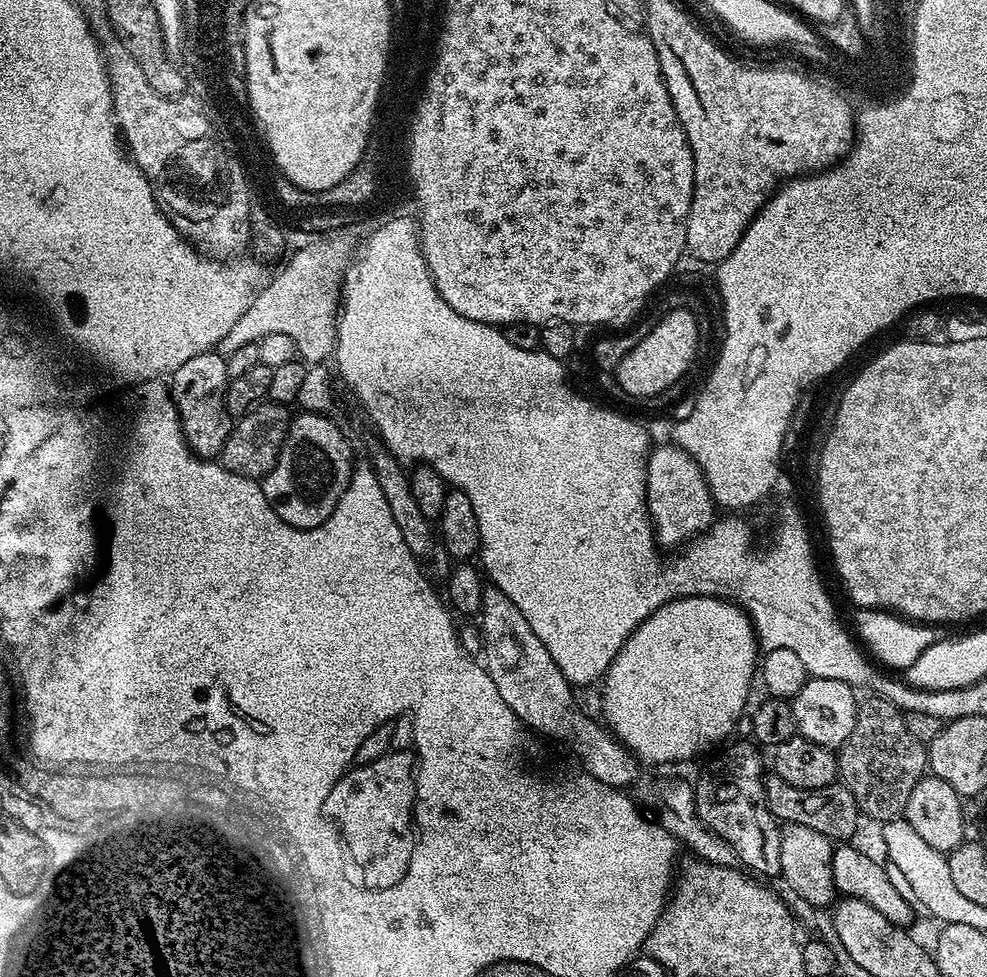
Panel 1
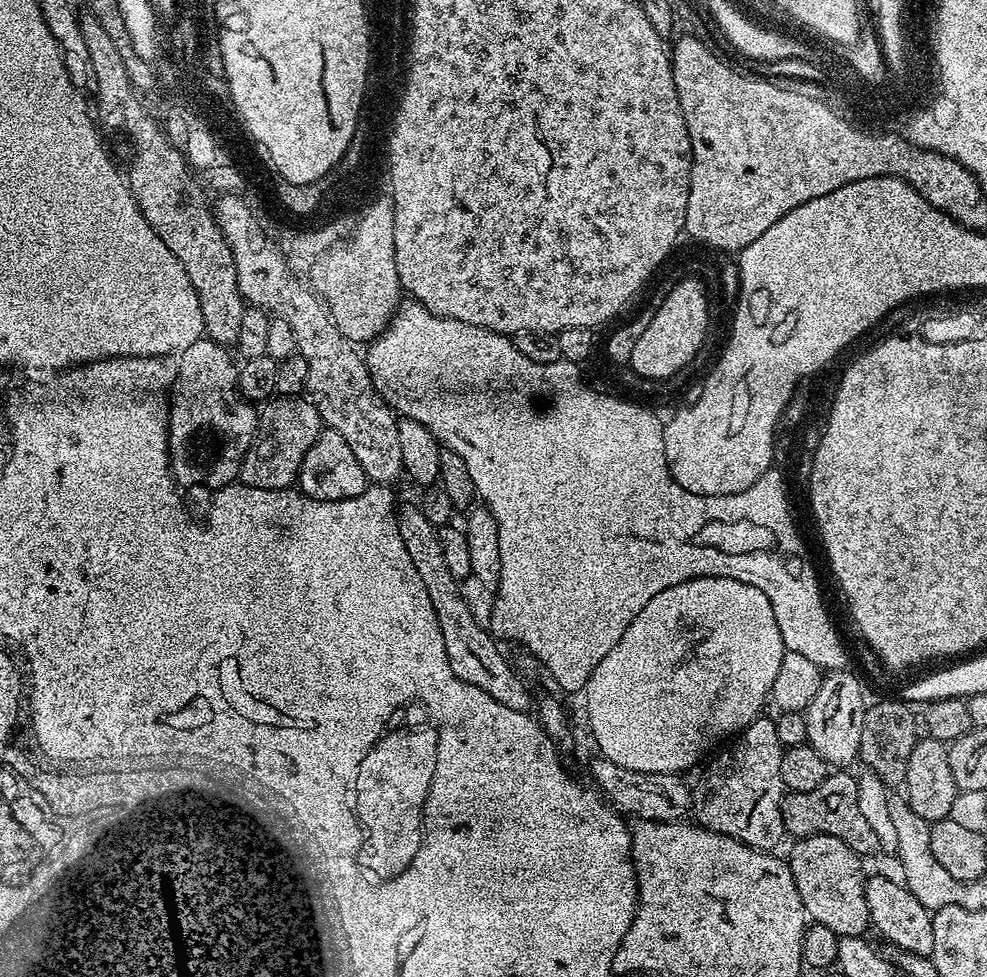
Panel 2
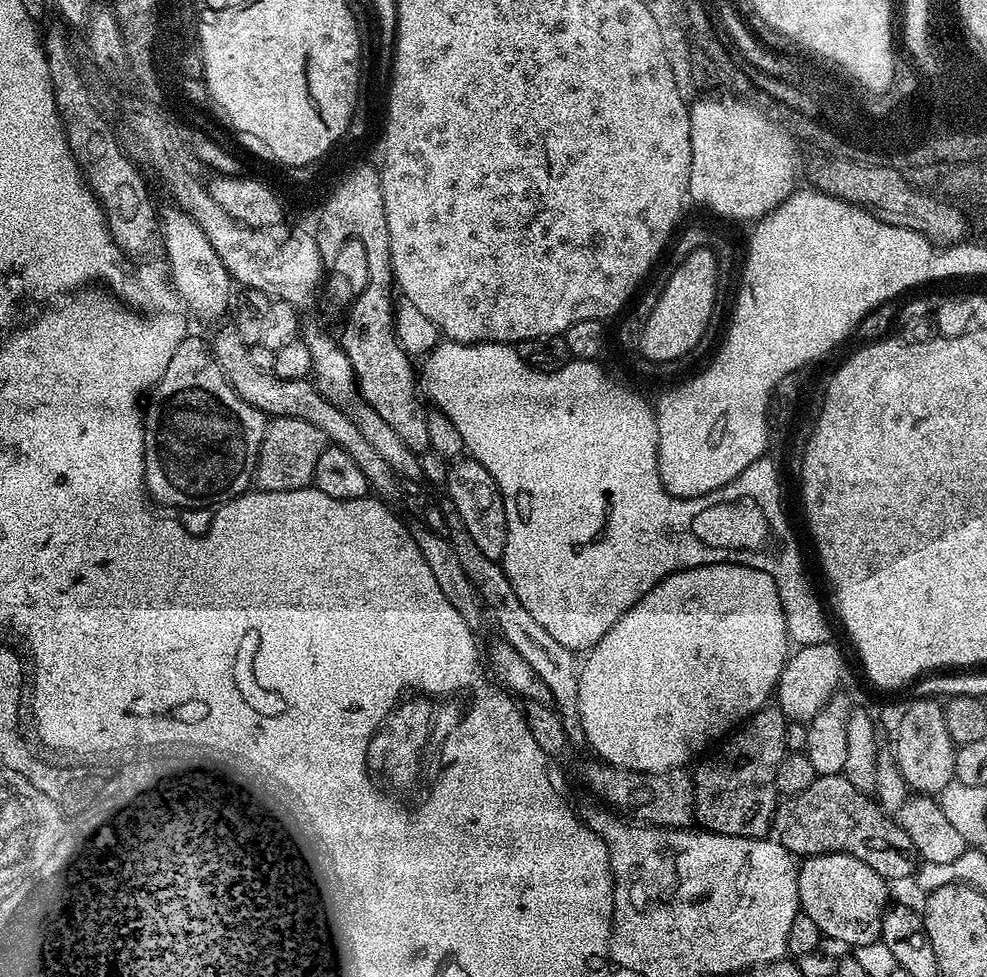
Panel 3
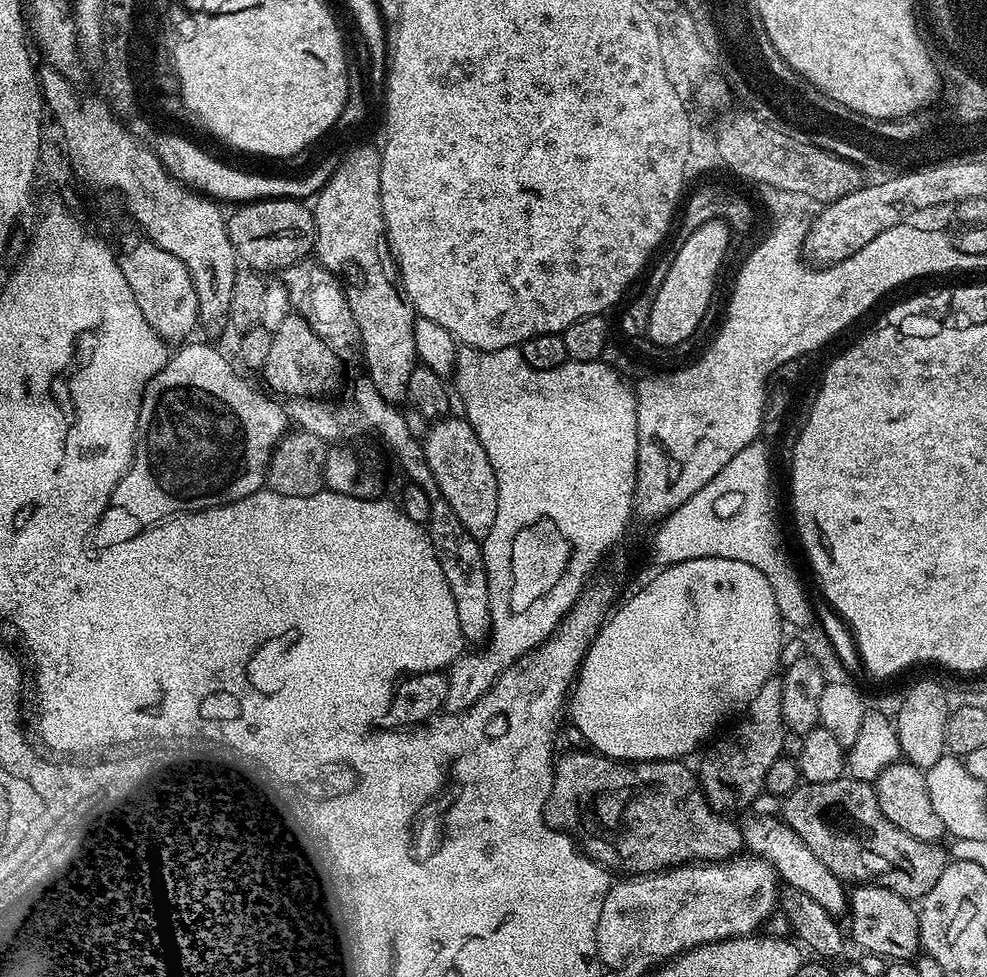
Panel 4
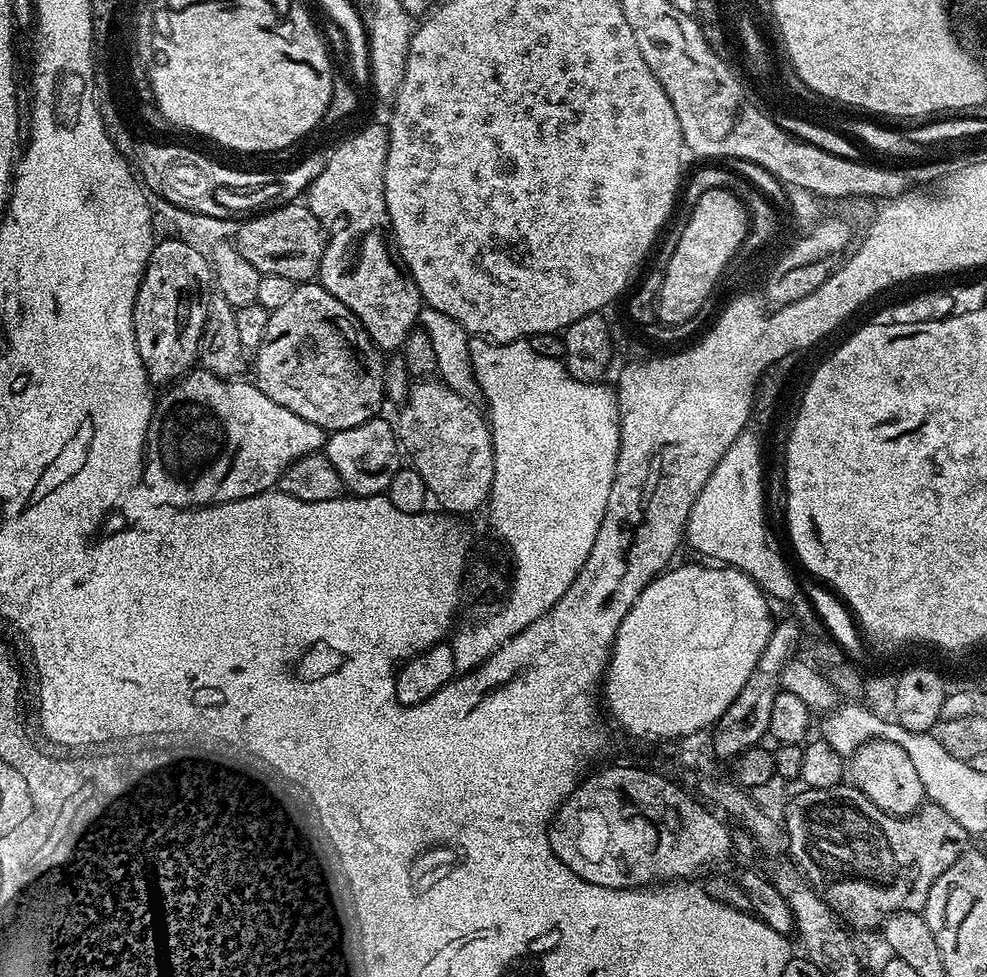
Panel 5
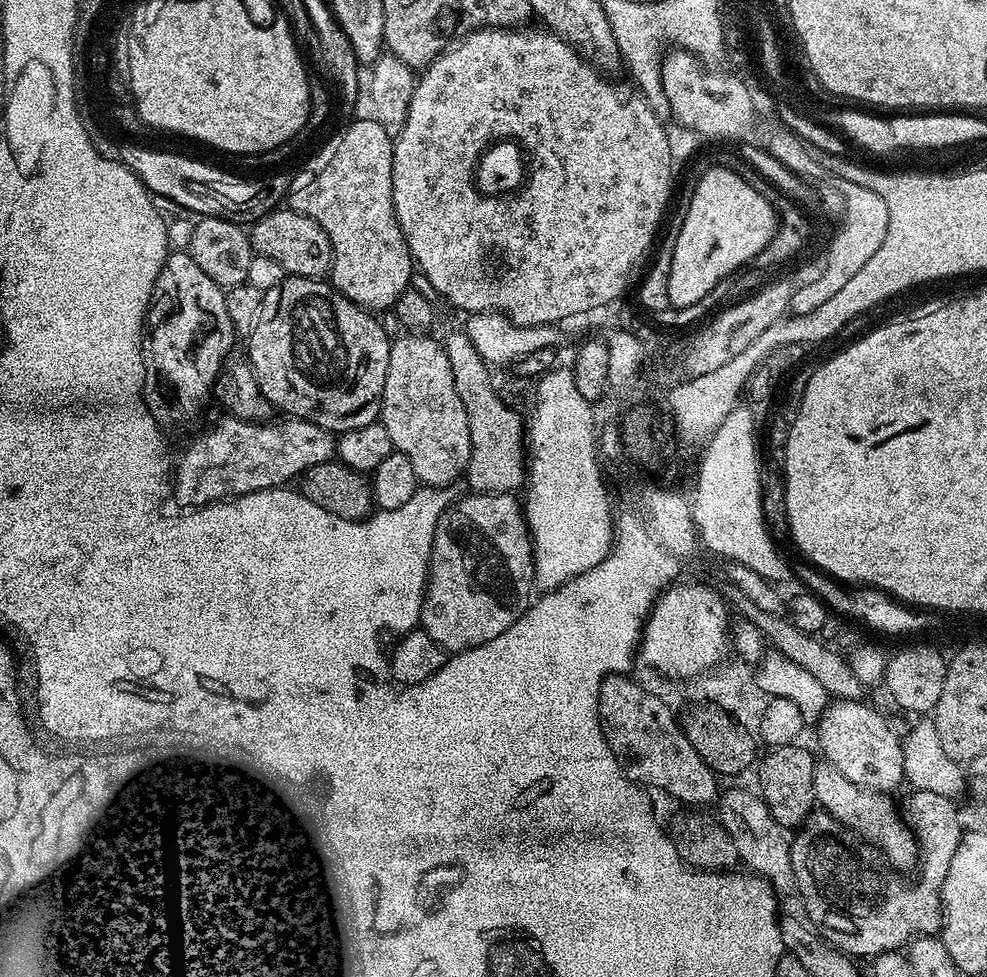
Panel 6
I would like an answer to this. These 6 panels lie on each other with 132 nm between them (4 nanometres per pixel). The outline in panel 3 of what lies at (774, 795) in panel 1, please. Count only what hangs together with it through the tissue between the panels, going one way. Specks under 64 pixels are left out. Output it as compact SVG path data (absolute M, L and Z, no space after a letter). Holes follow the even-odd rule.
M843 774L817 776L813 784L802 790L802 794L787 797L783 802L777 803L774 836L797 858L817 856L823 852L845 852L866 862L870 870L889 882L904 880L907 876L909 879L918 867L916 847L914 842L910 842L906 830L902 830L899 823L869 793L856 789Z

